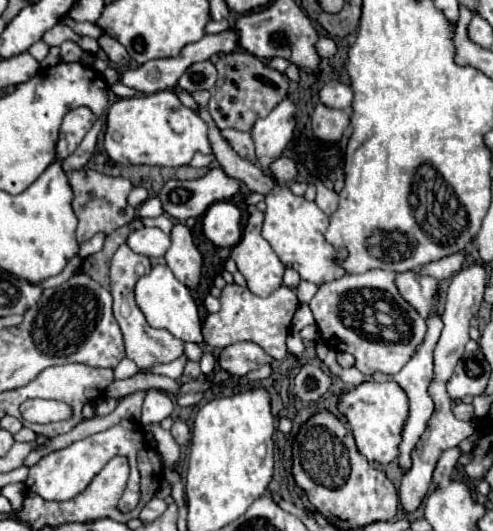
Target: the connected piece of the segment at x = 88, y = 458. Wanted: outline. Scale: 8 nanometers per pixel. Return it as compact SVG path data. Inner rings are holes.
M122 420L120 424L116 424L110 430L92 434L86 440L74 442L72 446L58 450L58 452L52 452L46 458L42 458L36 466L30 468L28 478L26 478L26 486L30 492L42 496L44 500L60 500L60 502L70 500L70 498L78 496L92 482L92 478L102 470L102 466L110 458L123 455L129 460L130 475L124 494L118 502L118 508L124 513L129 512L136 508L138 500L140 500L140 474L138 474L137 468L137 454L138 450L144 448L144 444L146 444L146 438L144 438L142 428L136 422Z

